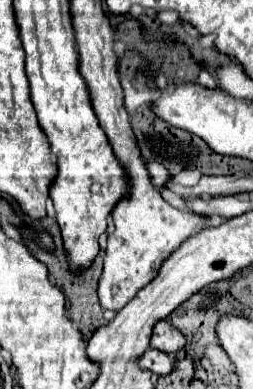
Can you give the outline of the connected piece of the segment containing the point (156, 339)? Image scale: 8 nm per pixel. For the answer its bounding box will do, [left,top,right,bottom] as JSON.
[150,320,186,354]

